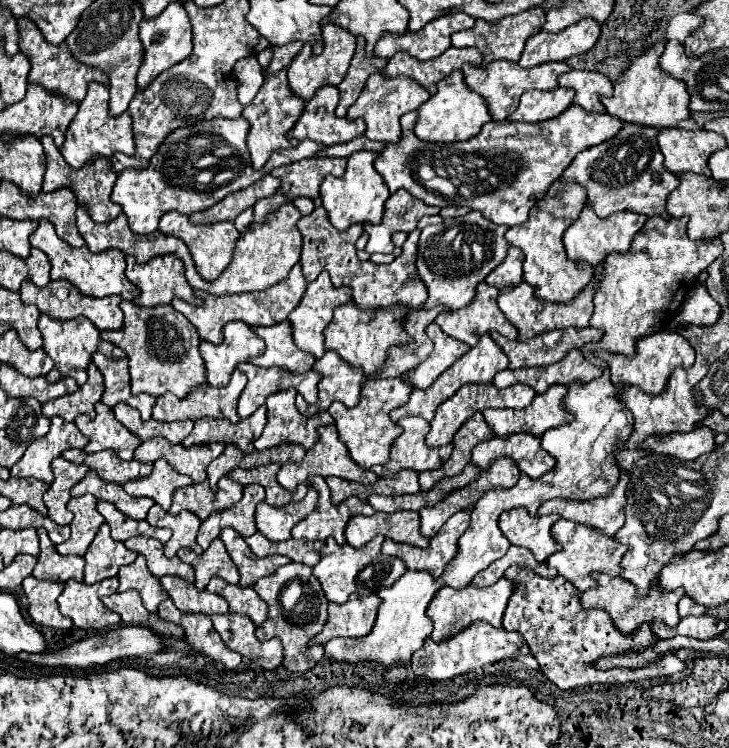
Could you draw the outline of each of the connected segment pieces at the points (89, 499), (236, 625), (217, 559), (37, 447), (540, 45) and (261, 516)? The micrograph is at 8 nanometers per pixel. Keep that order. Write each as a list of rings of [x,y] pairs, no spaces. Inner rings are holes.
[[[83,495],[83,497],[71,497],[67,503],[67,509],[75,515],[71,521],[71,537],[55,545],[61,555],[85,555],[87,545],[93,541],[97,529],[105,521],[101,513],[95,509],[97,499],[93,495]]]
[[[225,613],[211,617],[215,631],[221,635],[229,649],[241,653],[249,661],[257,663],[263,669],[277,669],[283,661],[283,645],[279,637],[269,641],[259,641],[255,637],[255,623],[247,615]]]
[[[219,537],[201,555],[193,553],[191,549],[179,549],[177,555],[185,563],[195,567],[195,587],[197,589],[205,589],[213,575],[223,577],[227,583],[239,583],[239,571],[233,565],[233,561],[231,561],[231,557]]]
[[[61,417],[51,419],[51,429],[45,437],[33,441],[19,463],[13,465],[13,477],[35,477],[45,483],[53,481],[51,461],[59,457],[65,449],[77,447],[83,449],[89,439],[75,427],[75,423],[67,423]]]
[[[589,17],[585,21],[577,21],[577,25],[569,29],[563,29],[561,33],[539,31],[527,39],[519,63],[523,67],[535,67],[547,61],[565,61],[573,55],[581,55],[595,45],[599,29],[601,25]]]
[[[309,489],[303,501],[289,503],[283,507],[273,507],[261,501],[255,511],[255,523],[261,533],[271,541],[291,539],[291,529],[297,521],[307,517],[317,507],[317,491]]]

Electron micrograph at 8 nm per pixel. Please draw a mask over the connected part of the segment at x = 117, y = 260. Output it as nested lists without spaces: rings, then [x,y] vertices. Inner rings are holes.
[[[41,221],[35,229],[33,237],[29,237],[31,245],[41,249],[51,261],[51,279],[67,279],[71,281],[83,295],[89,297],[105,297],[105,295],[121,295],[127,301],[133,301],[139,295],[139,289],[125,277],[125,255],[117,249],[107,249],[101,253],[91,253],[87,247],[73,249],[69,243],[61,241],[53,229],[51,221]]]

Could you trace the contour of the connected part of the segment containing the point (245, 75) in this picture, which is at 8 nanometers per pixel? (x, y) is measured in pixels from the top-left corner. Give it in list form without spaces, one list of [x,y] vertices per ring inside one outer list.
[[[245,57],[241,61],[237,61],[237,65],[233,67],[233,77],[237,81],[237,91],[239,91],[239,103],[245,107],[253,101],[253,97],[259,93],[265,77],[263,77],[263,69],[257,63],[257,57]]]

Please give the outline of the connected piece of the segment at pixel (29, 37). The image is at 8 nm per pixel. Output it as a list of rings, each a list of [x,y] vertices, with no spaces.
[[[21,17],[21,21],[17,21],[17,25],[19,25],[21,53],[27,55],[27,59],[31,61],[31,71],[29,71],[31,83],[39,83],[51,91],[57,91],[59,95],[75,99],[75,101],[81,101],[85,97],[87,85],[91,81],[109,83],[109,77],[101,69],[93,69],[91,65],[79,65],[75,61],[73,53],[69,53],[69,47],[65,45],[65,41],[61,45],[49,45],[49,41],[45,41],[45,37],[41,37],[41,31],[37,29],[37,25],[33,25],[33,21],[29,21],[27,17]]]

